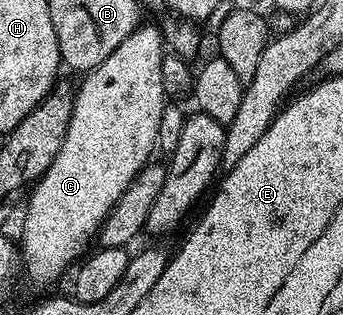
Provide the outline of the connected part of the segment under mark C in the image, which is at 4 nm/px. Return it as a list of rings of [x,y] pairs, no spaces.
[[[140,25],[131,35],[124,37],[124,41],[120,41],[118,48],[99,67],[85,72],[83,79],[86,80],[82,87],[80,83],[76,91],[72,121],[68,123],[68,133],[64,133],[64,145],[60,145],[56,161],[52,161],[50,168],[29,192],[30,200],[26,203],[26,216],[22,219],[20,263],[24,275],[32,282],[56,282],[87,254],[86,246],[95,242],[102,222],[116,201],[120,201],[124,189],[128,189],[130,182],[151,162],[153,155],[150,154],[155,154],[158,141],[156,129],[160,129],[160,113],[168,106],[166,79],[162,76],[162,51],[162,28]]]

